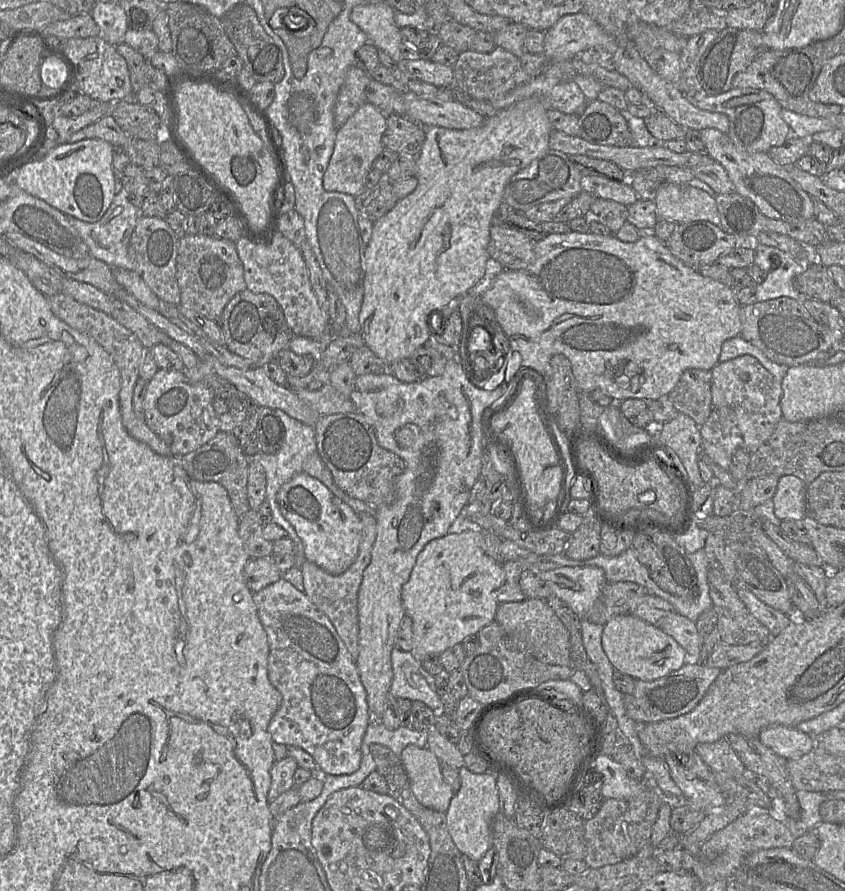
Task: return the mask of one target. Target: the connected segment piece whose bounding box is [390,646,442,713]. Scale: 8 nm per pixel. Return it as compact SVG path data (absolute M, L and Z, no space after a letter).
M394 647L391 652L393 679L390 693L396 698L406 698L411 701L419 700L436 712L441 712L442 702L436 692L436 679L429 674L418 662L410 651L403 651Z

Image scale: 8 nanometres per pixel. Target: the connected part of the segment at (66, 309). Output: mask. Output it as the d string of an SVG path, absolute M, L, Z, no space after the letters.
M63 293L49 296L48 302L53 314L70 327L94 339L112 357L121 373L121 389L119 392L122 422L127 432L137 441L146 444L156 454L173 456L170 448L147 425L144 415L133 409L133 392L139 378L139 369L146 349L139 338L129 329L102 311L76 301Z

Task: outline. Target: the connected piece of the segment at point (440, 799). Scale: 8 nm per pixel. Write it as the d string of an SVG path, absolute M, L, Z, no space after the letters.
M407 745L401 761L411 790L423 806L446 813L454 796L451 786L444 780L441 762L427 747Z

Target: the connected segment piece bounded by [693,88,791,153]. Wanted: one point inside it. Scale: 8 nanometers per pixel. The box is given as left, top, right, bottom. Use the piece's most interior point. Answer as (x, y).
(755, 123)

